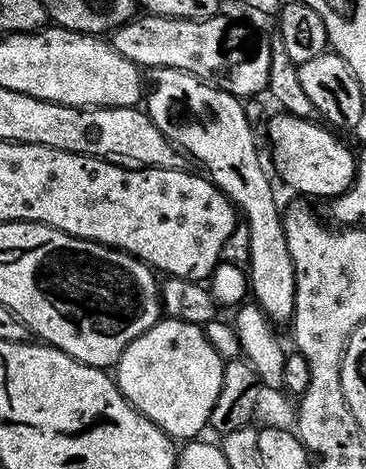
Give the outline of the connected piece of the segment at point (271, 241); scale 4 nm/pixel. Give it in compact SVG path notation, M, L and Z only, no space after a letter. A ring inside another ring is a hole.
M153 67L147 72L146 83L152 88L146 91L146 110L149 117L162 129L162 133L175 143L185 155L196 159L205 167L207 178L213 185L232 202L237 208L242 219L249 223L250 227L250 253L247 261L247 279L251 298L254 300L260 312L268 318L273 325L291 324L294 313L294 293L296 282L294 281L294 261L290 261L290 249L286 245L286 233L282 218L281 204L276 204L276 195L272 192L272 183L260 164L260 151L256 148L256 135L248 124L248 115L237 96L226 93L222 89L212 86L211 83L203 83L198 77L194 77L185 71L170 69L169 67Z

